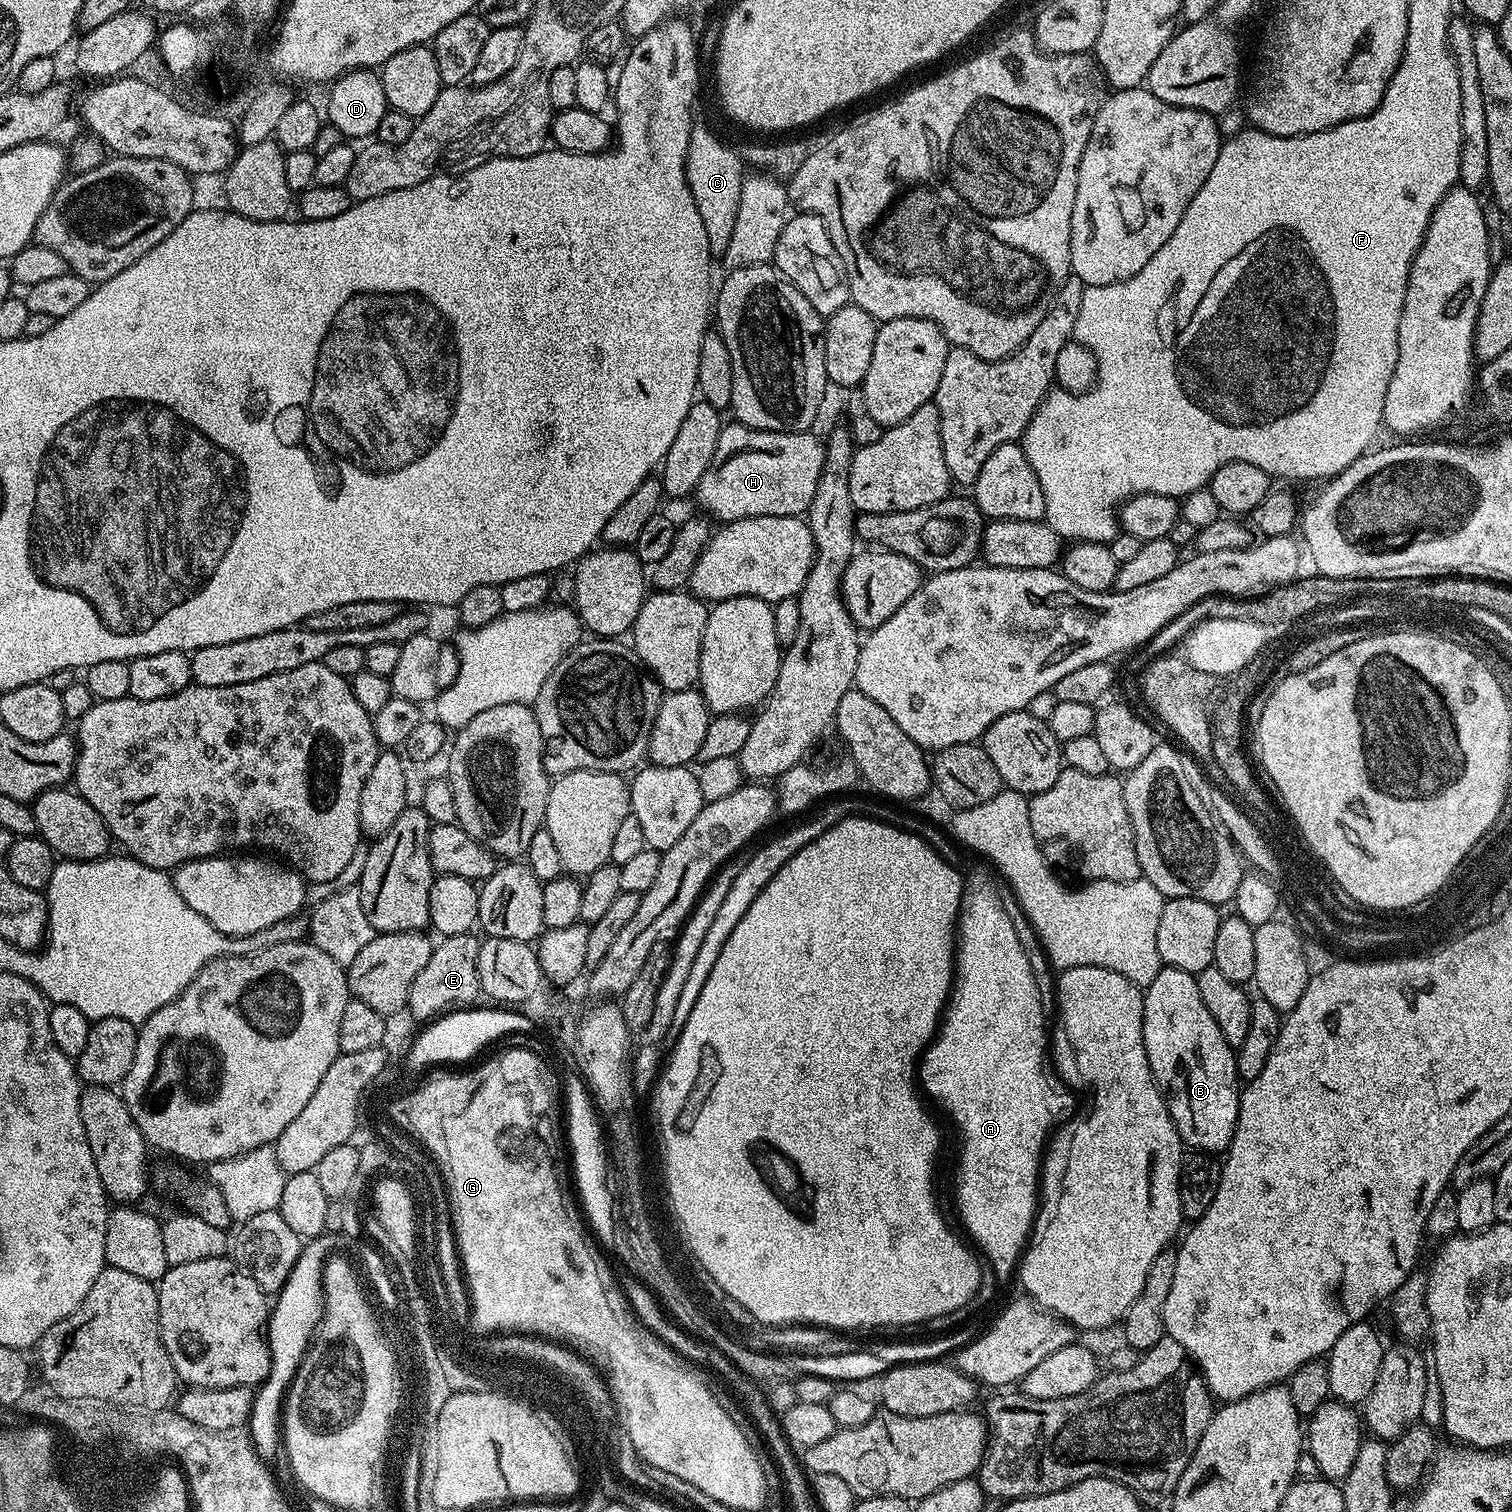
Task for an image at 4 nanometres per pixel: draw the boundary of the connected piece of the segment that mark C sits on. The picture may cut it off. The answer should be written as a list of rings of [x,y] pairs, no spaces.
[[[700,122],[693,125],[691,138],[688,140],[685,173],[702,226],[705,227],[707,241],[716,256],[723,255],[732,238],[744,179],[742,169],[744,163],[734,148],[730,149],[720,142],[706,125]]]

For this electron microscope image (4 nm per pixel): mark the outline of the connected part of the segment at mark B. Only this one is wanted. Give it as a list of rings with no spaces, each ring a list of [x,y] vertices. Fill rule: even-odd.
[[[1161,967],[1158,978],[1154,978],[1154,982],[1143,989],[1143,994],[1146,1058],[1150,1062],[1156,1085],[1164,1093],[1164,1100],[1168,1103],[1180,1139],[1189,1149],[1200,1154],[1227,1153],[1240,1113],[1242,1081],[1236,1072],[1236,1053],[1226,1038],[1222,1038],[1222,1030],[1218,1030],[1218,1022],[1214,1022],[1210,1010],[1206,1010],[1202,994],[1198,994],[1195,975],[1186,970]]]

